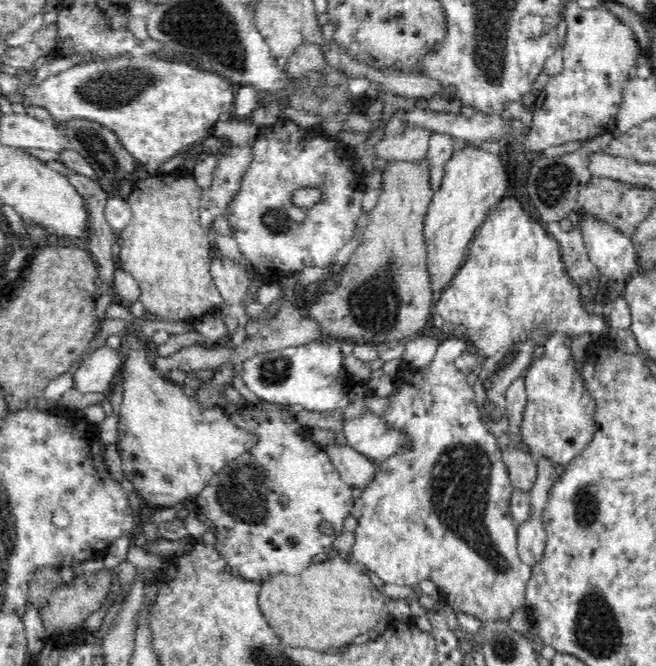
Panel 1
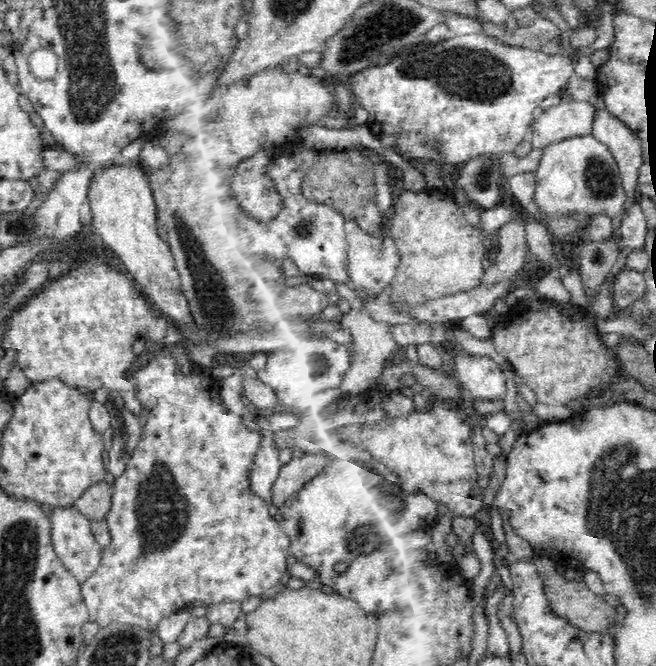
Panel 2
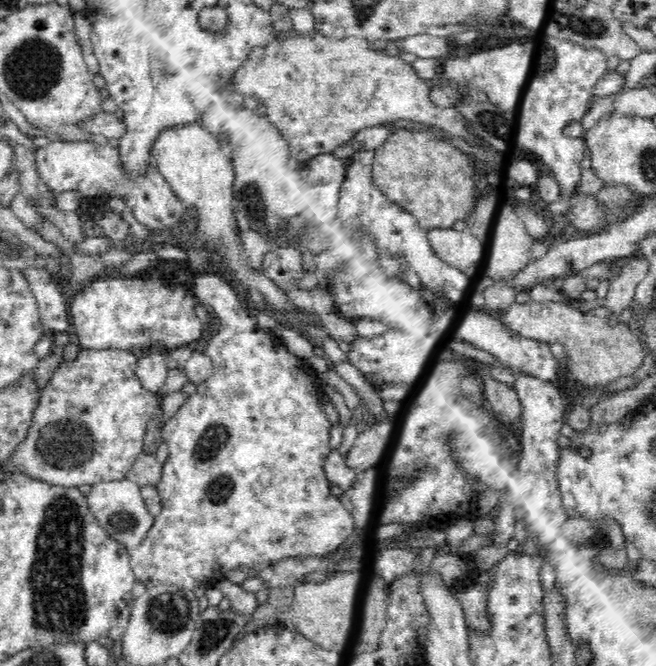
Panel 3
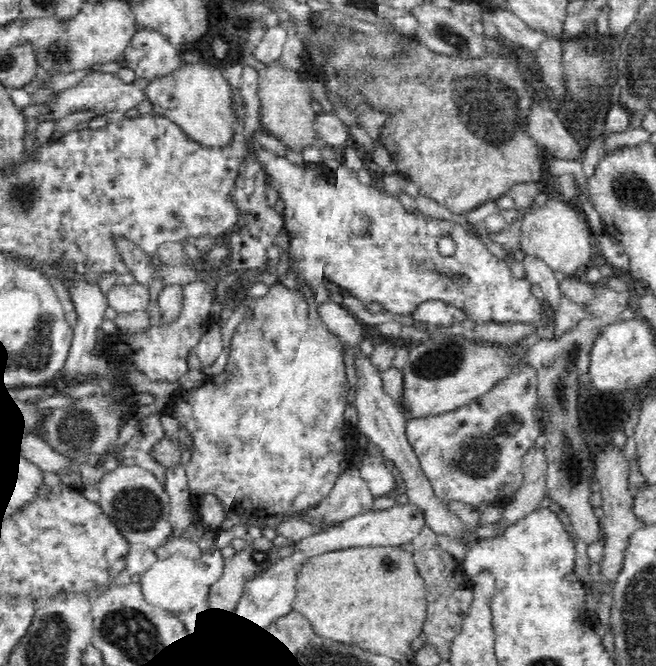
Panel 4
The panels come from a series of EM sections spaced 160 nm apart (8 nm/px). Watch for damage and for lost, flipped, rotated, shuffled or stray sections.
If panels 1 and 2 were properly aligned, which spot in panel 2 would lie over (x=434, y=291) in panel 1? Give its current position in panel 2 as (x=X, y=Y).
(x=168, y=319)

